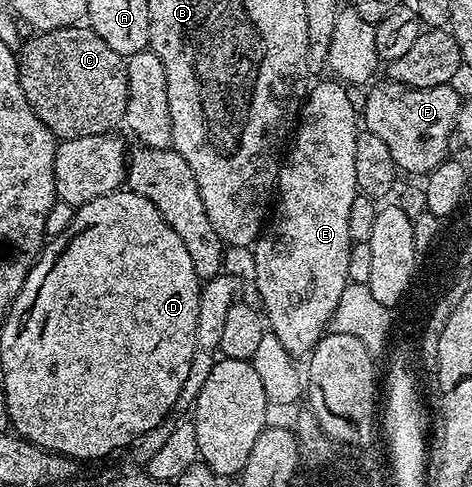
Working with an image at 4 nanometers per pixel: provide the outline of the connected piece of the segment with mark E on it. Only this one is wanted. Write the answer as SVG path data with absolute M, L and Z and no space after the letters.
M333 82L318 83L315 87L313 84L309 88L300 112L300 122L297 124L296 134L293 136L292 146L289 148L289 151L291 150L290 156L287 159L285 156L284 166L278 173L278 186L276 188L278 208L276 208L276 203L268 226L259 235L257 243L252 248L254 260L256 261L256 289L262 298L260 307L268 324L269 334L280 337L280 343L284 345L284 349L288 349L291 355L295 357L302 357L302 354L305 356L307 353L312 352L318 342L322 340L323 335L327 334L332 313L336 313L336 305L340 305L340 293L344 293L347 283L350 282L348 277L348 253L352 246L352 240L348 233L348 209L352 209L352 201L360 193L356 185L356 137L360 130L360 119L356 114L356 103L354 107L349 93L346 92L349 90L341 82Z

